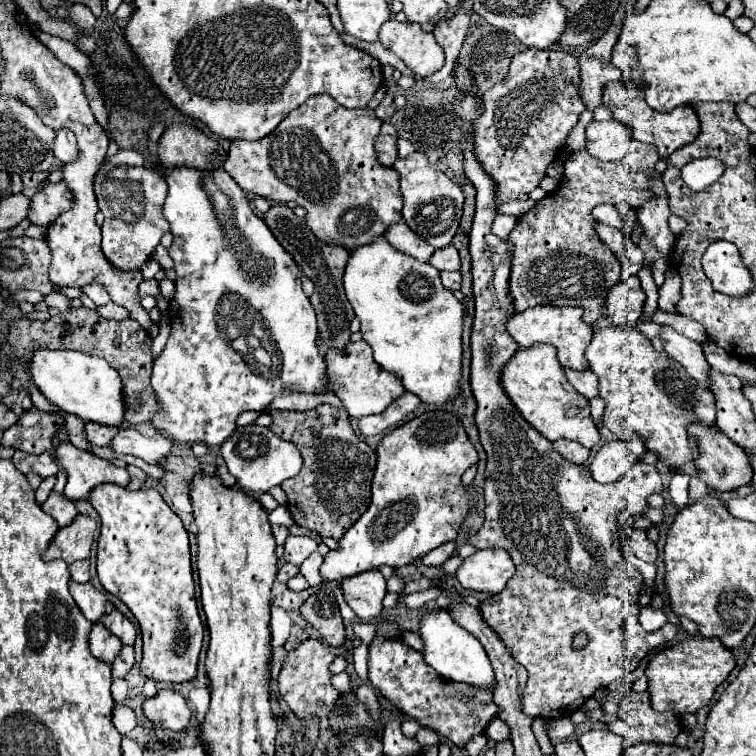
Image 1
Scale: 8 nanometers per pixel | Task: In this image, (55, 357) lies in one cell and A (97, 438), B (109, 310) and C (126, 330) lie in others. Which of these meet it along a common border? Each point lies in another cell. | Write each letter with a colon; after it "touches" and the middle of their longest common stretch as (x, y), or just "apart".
A: touches (101, 423)
B: apart
C: touches (92, 355)

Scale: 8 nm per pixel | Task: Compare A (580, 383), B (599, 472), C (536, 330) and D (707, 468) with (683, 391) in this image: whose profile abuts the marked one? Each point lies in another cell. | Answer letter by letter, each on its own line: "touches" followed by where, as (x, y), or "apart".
A: touches (595, 378)
B: touches (632, 436)
C: touches (586, 350)
D: touches (693, 438)

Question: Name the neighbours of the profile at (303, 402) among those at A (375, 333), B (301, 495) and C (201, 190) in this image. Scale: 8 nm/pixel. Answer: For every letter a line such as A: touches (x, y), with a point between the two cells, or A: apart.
A: apart
B: touches (291, 409)
C: touches (297, 392)

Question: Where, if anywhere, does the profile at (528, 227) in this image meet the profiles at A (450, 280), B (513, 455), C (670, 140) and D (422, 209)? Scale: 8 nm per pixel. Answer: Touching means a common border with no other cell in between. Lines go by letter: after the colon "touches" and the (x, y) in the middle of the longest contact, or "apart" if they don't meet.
A: apart
B: touches (509, 275)
C: touches (654, 147)
D: apart

